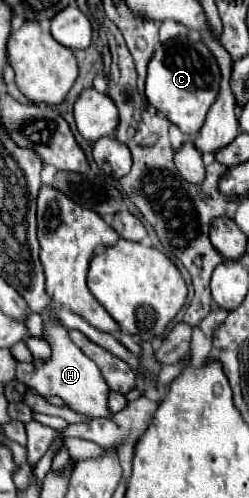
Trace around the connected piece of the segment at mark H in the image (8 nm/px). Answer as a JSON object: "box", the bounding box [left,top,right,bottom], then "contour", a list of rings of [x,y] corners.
{"box":[16,317,112,419],"contour":[[[44,317],[46,325],[46,339],[52,347],[52,359],[44,367],[25,366],[25,363],[17,363],[16,379],[22,383],[28,383],[34,391],[38,391],[44,397],[56,396],[64,399],[66,407],[88,417],[88,419],[110,419],[112,411],[108,409],[108,385],[98,369],[98,365],[88,359],[74,343],[68,339],[68,331],[52,321],[50,317]]]}

